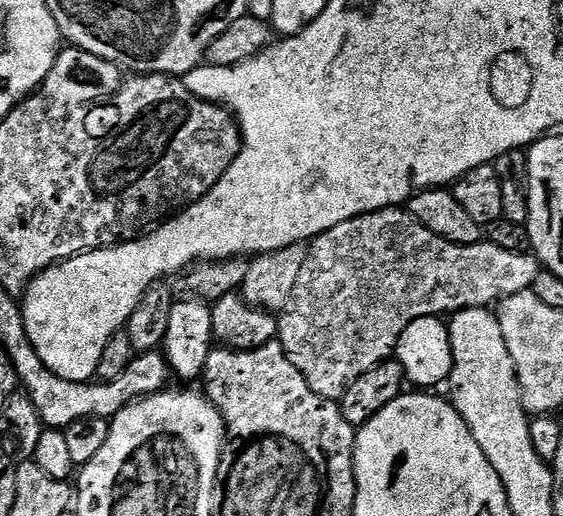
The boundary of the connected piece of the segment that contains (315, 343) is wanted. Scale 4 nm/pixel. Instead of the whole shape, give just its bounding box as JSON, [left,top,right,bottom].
[277,206,541,401]

